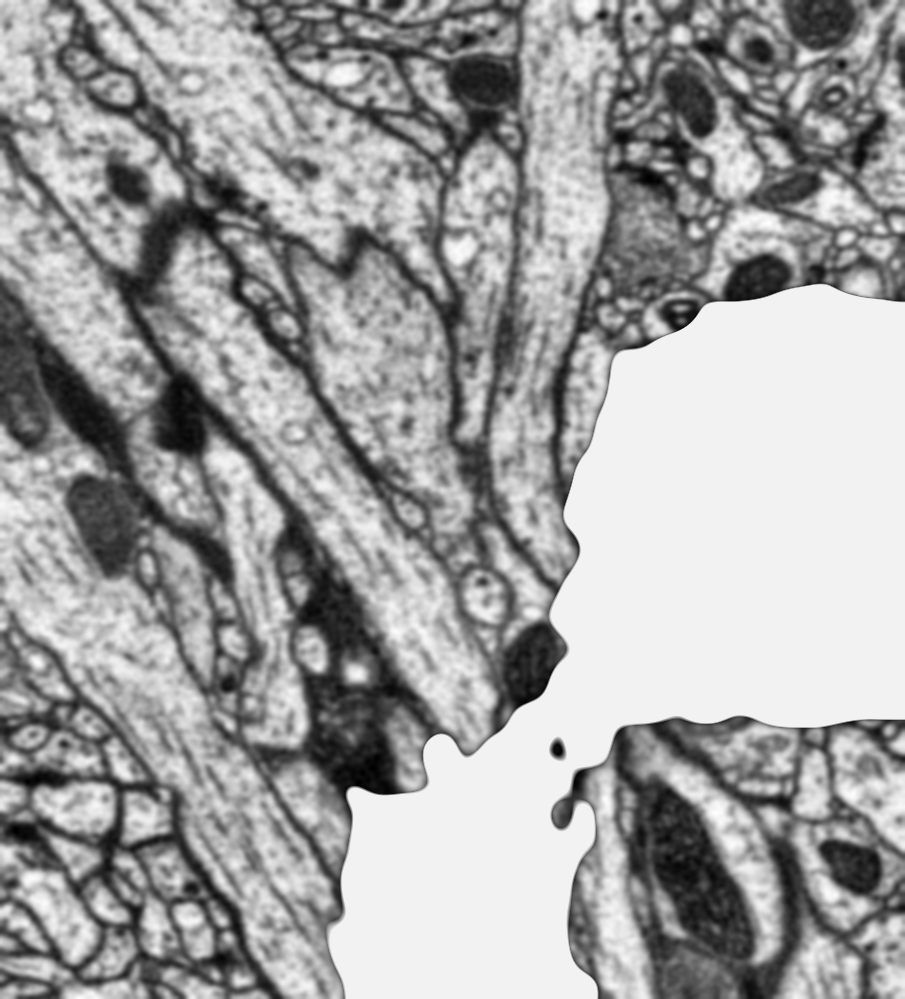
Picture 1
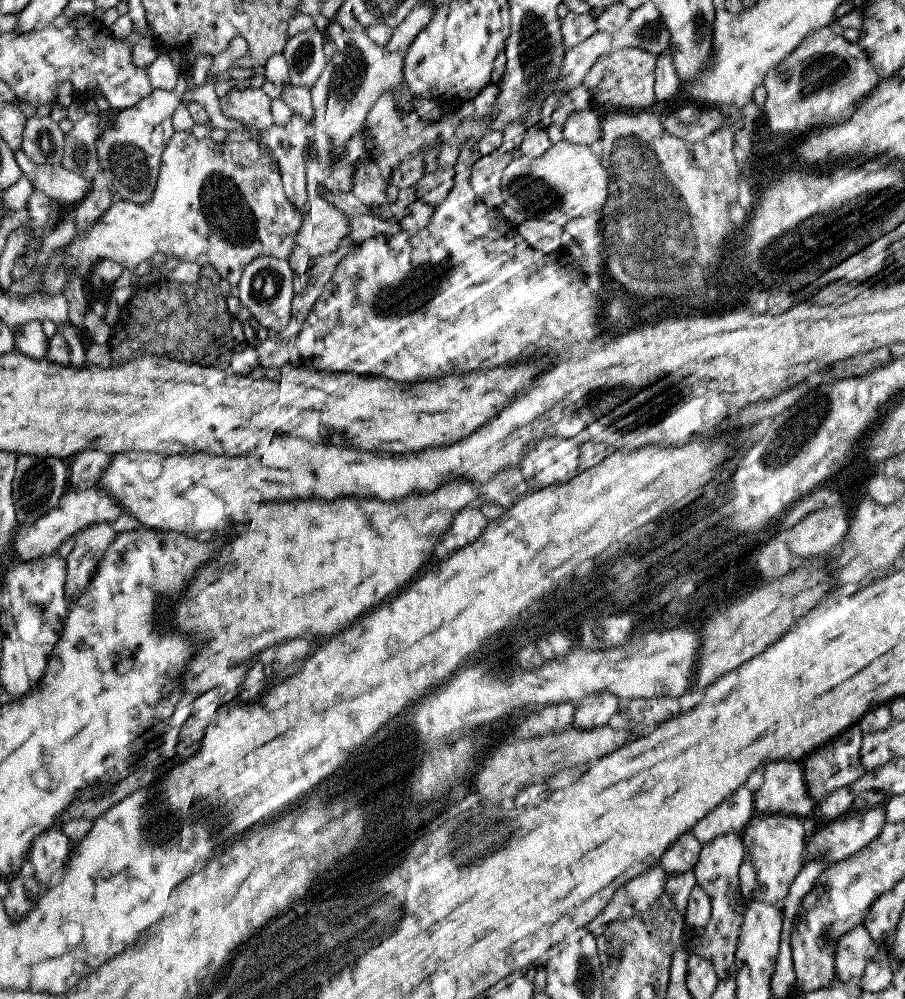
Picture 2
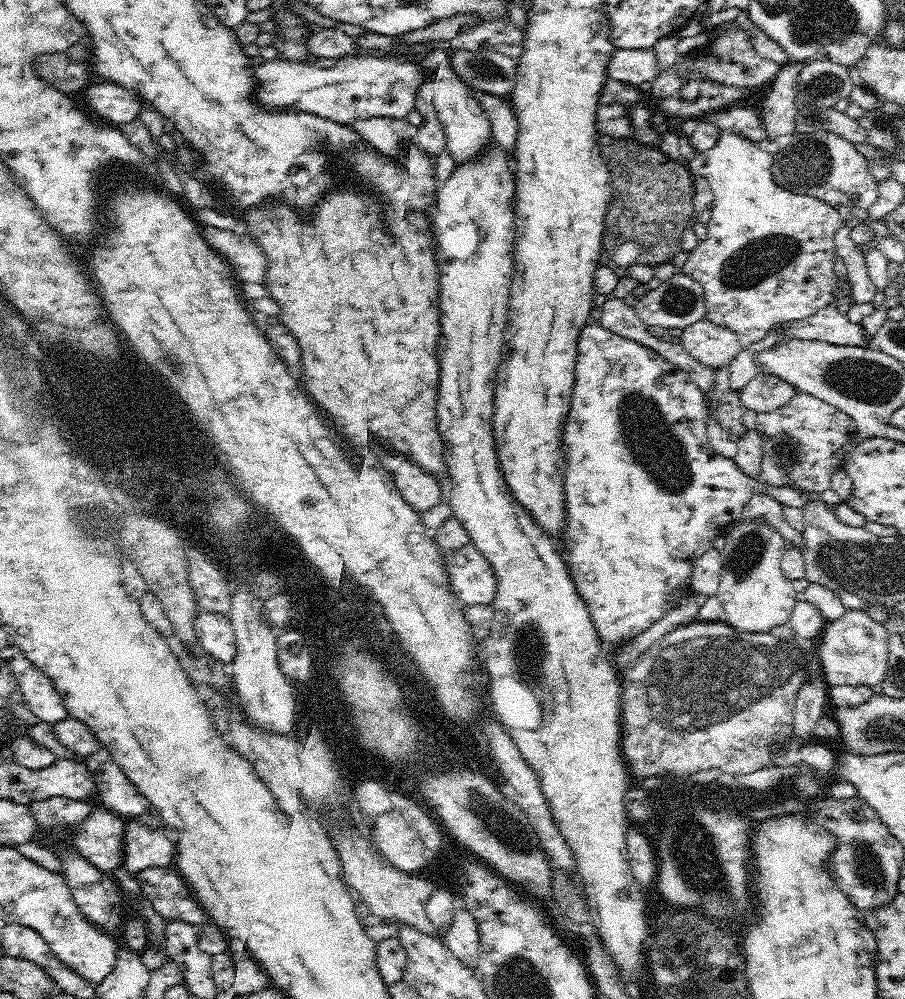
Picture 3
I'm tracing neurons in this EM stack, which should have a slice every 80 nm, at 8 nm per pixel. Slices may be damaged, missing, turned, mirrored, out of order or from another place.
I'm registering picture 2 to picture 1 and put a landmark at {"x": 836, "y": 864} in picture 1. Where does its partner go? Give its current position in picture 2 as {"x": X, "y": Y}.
{"x": 813, "y": 98}

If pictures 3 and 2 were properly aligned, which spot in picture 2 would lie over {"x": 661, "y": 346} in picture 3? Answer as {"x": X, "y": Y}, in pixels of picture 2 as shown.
{"x": 319, "y": 282}

